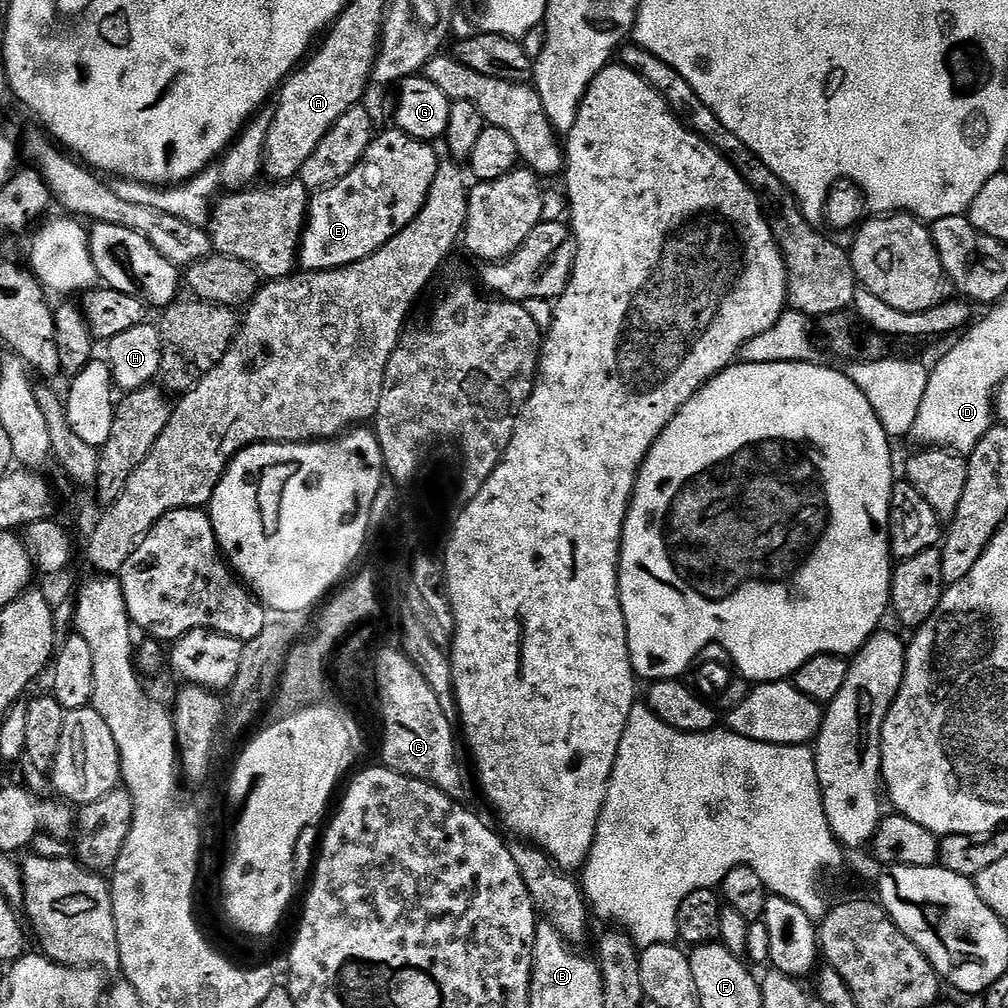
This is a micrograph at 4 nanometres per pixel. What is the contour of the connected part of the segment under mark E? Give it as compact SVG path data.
M391 130L392 132L384 132L375 137L371 146L366 150L366 154L362 158L362 162L358 162L358 166L354 166L354 170L350 170L350 174L346 174L346 178L342 178L342 182L338 182L329 188L322 188L315 193L308 201L307 220L304 221L303 232L300 236L299 259L298 264L305 273L309 272L328 272L332 268L345 268L354 262L358 262L362 258L366 258L370 254L374 254L374 250L378 250L382 246L386 246L386 242L390 242L390 238L394 238L394 234L398 234L406 226L410 226L410 222L418 214L418 210L422 210L422 206L426 202L426 194L430 194L430 182L434 182L434 174L438 170L438 166L442 163L441 157L436 157L436 152L431 143L423 140L415 140L410 138L404 132L399 130Z

